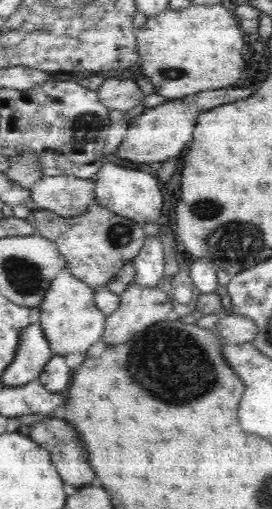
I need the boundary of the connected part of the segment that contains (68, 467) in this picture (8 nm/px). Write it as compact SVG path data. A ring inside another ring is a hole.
M45 417L31 426L28 436L51 456L65 484L81 487L95 479L87 463L87 453L77 445L75 429L63 418Z

